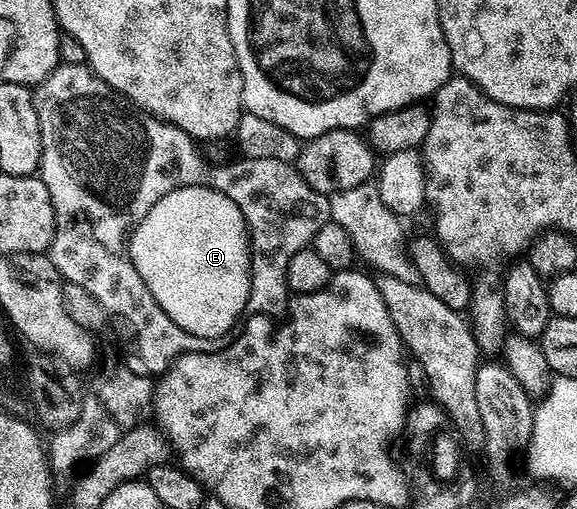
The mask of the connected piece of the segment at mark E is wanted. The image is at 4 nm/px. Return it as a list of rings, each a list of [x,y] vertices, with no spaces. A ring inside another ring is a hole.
[[[184,185],[163,195],[128,237],[130,260],[149,292],[171,321],[195,337],[212,340],[227,336],[237,318],[247,309],[251,289],[251,250],[243,244],[243,228],[239,212],[227,204],[223,195],[199,185]]]

